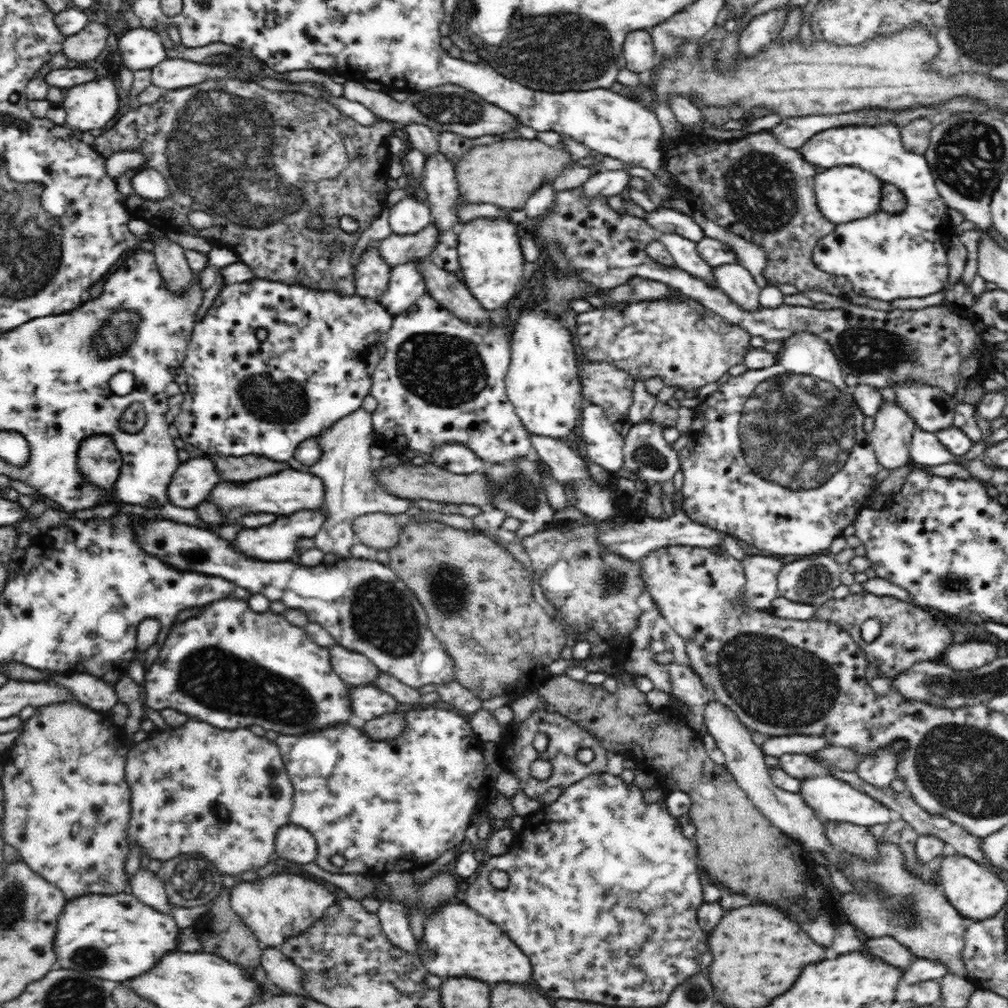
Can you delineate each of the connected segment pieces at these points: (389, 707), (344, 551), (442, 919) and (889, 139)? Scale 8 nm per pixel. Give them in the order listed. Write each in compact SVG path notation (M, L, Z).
M372 684L351 685L350 701L351 713L365 721L403 709L403 706L391 694L372 686Z
M360 407L352 414L334 423L323 435L317 438L322 447L323 455L316 464L305 468L305 470L310 470L310 472L316 474L318 478L322 478L324 486L328 486L328 488L326 488L325 506L328 508L330 516L328 516L326 524L322 526L322 530L313 537L314 547L324 551L326 554L332 552L332 554L343 556L342 558L350 557L350 546L357 542L353 534L353 522L358 516L374 512L398 515L399 513L405 513L410 509L410 506L412 506L410 499L400 499L389 495L388 492L384 491L384 489L378 485L373 472L375 460L370 454L370 446L372 446L372 442L375 438L374 434L371 414Z
M448 904L440 914L432 914L424 922L424 936L418 942L416 952L422 958L424 966L436 976L468 976L484 982L530 982L532 966L526 954L520 952L516 943L499 926L480 916L466 904Z
M894 124L884 126L844 126L830 128L820 132L804 144L799 152L812 165L825 169L839 165L858 165L863 170L874 173L884 183L892 183L904 195L904 210L892 214L880 210L858 221L835 225L830 234L820 238L812 252L812 262L824 273L831 276L846 278L852 283L850 297L866 297L878 301L892 303L898 299L922 299L936 294L948 285L948 249L942 243L942 224L947 220L947 206L937 191L932 171L925 156L908 152L901 141L900 128Z

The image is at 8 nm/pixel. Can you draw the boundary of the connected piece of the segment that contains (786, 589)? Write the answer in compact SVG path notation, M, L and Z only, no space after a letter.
M830 553L798 558L791 564L786 564L778 574L776 584L778 585L778 596L784 597L792 602L810 604L813 606L824 604L833 597L834 588L840 586L840 576L843 573Z

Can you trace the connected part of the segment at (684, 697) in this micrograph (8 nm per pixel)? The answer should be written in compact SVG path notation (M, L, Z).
M673 662L666 664L668 679L670 679L670 689L672 694L686 705L705 706L710 702L708 694L702 687L702 682L694 668L687 663L679 664Z

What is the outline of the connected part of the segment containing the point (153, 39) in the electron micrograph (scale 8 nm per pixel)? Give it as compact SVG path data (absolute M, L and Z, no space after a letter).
M136 28L129 30L119 40L122 62L130 70L149 71L168 60L167 49L156 30Z

